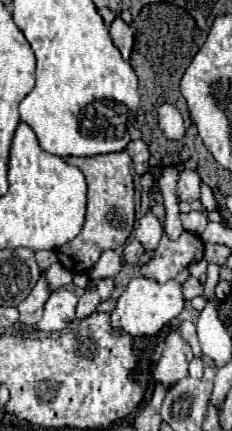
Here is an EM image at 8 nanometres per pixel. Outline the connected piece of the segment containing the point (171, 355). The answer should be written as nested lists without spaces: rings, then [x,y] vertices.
[[[177,331],[169,333],[165,341],[165,349],[153,371],[155,381],[163,383],[165,387],[175,385],[179,379],[187,377],[187,365],[191,359],[193,359],[193,353],[189,345],[181,339],[181,335]]]

